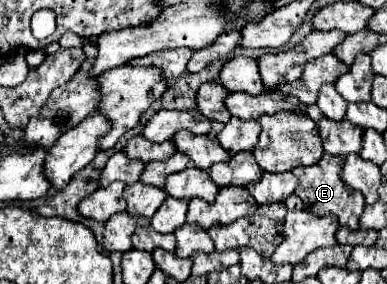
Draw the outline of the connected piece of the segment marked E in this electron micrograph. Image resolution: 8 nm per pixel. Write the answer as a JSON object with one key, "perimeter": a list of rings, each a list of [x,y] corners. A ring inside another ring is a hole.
{"perimeter":[[[323,154],[317,164],[295,168],[293,174],[299,178],[299,186],[297,186],[295,194],[303,200],[305,210],[309,210],[311,214],[317,214],[317,216],[335,214],[339,218],[341,226],[349,226],[351,230],[357,230],[359,228],[359,218],[363,214],[363,208],[365,208],[365,198],[359,190],[353,190],[353,188],[345,186],[345,182],[339,176],[341,164],[343,164],[341,156]]]}

